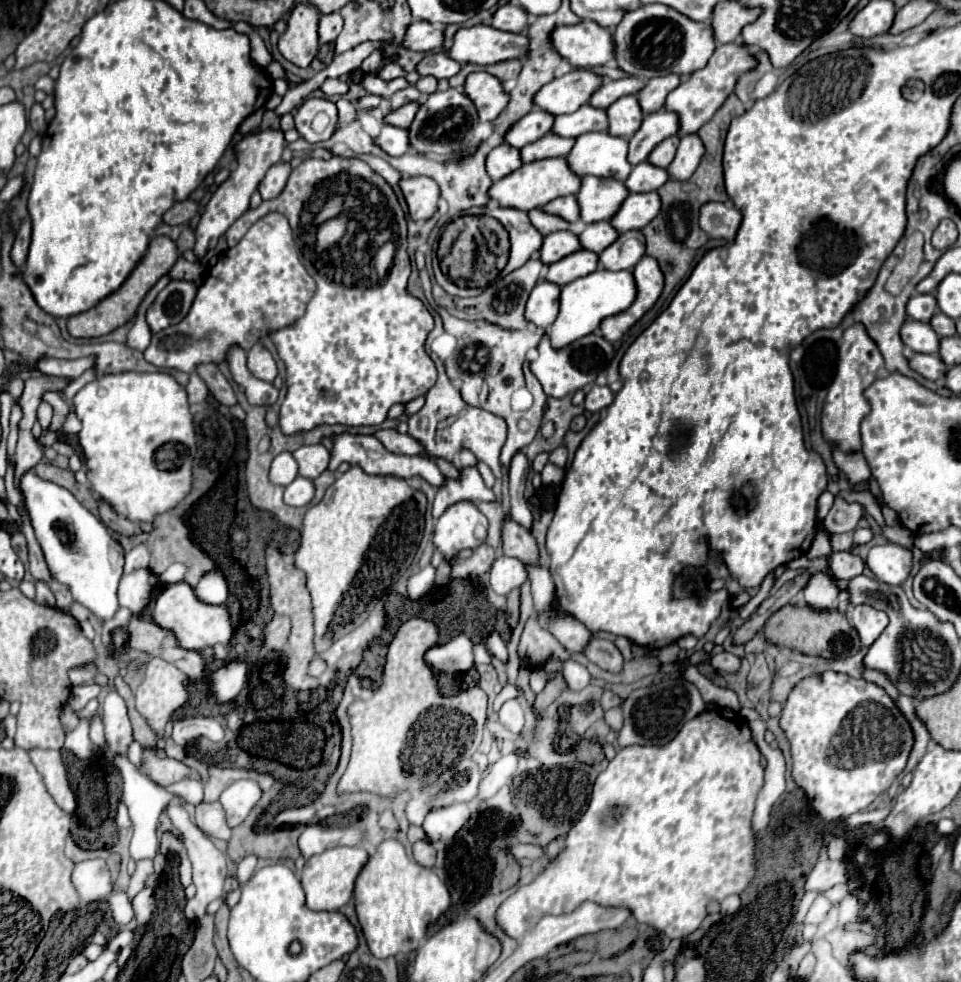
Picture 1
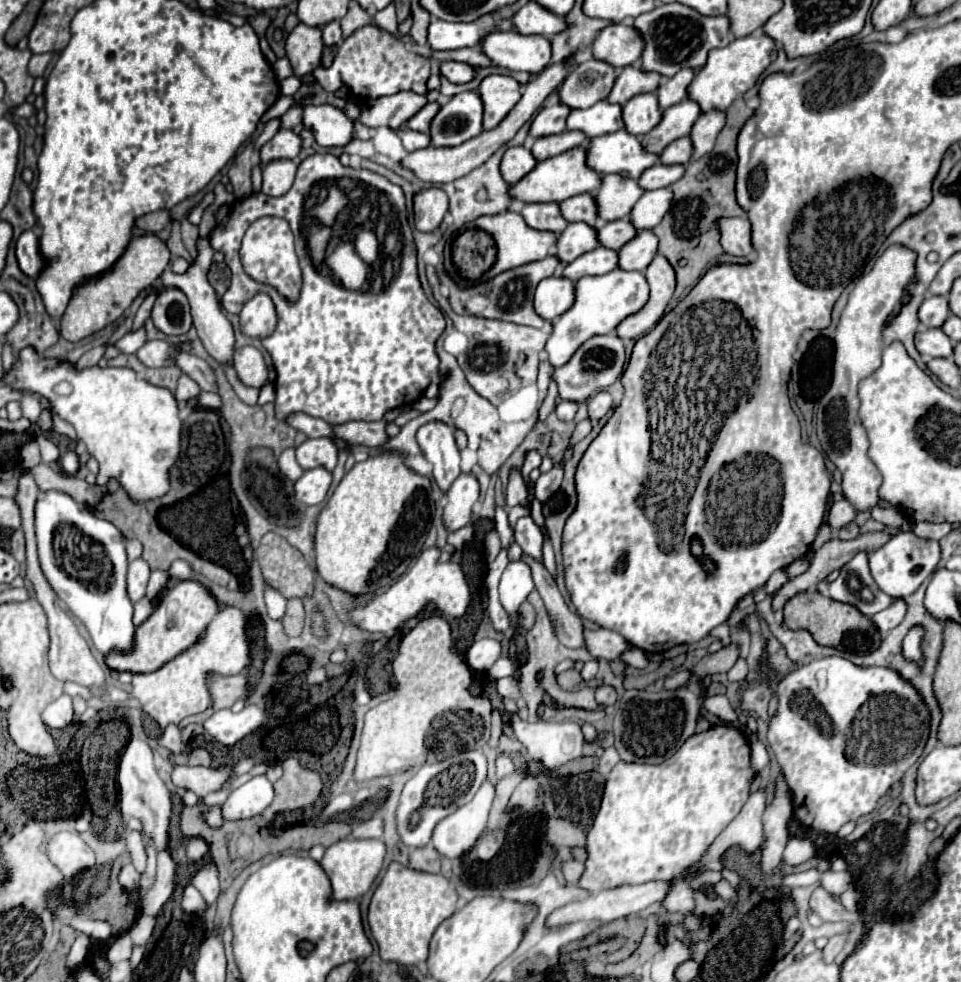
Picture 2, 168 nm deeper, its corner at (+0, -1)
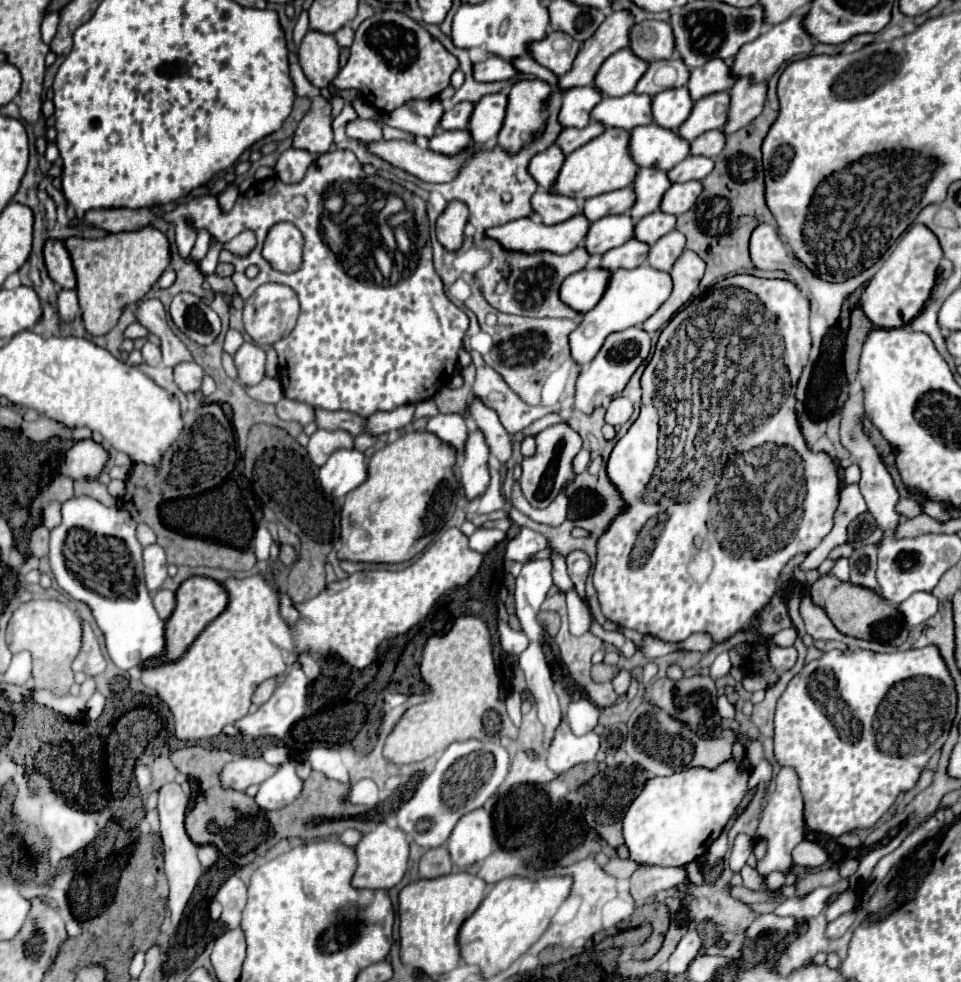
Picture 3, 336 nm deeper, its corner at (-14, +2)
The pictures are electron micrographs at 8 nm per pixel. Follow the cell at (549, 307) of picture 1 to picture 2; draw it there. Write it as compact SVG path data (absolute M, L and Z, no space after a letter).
M546 277L540 281L534 297L534 309L540 317L554 321L574 305L574 281L566 277Z

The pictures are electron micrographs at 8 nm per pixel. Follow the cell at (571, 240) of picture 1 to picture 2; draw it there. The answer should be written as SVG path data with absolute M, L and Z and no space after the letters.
M570 223L558 235L558 259L564 263L572 263L576 257L596 249L600 245L598 233L588 223Z

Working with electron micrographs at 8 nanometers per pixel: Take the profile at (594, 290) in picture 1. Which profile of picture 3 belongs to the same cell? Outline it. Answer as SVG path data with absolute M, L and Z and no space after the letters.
M638 266L634 270L614 270L610 274L608 288L602 300L582 316L582 322L578 324L578 328L568 336L572 360L576 360L576 364L580 366L588 364L596 356L596 352L600 350L608 334L620 332L632 326L640 326L666 302L670 292L672 292L672 280L668 272L654 270L650 266Z

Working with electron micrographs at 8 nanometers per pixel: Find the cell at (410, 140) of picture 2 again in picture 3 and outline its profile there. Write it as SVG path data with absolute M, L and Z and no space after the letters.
M456 130L456 132L440 132L430 138L430 148L440 154L458 154L460 150L474 146L470 132Z

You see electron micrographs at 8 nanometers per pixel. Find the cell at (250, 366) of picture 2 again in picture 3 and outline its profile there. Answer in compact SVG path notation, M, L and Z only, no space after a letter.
M244 342L240 346L234 356L234 364L238 368L240 380L248 386L260 384L266 376L266 352L254 342Z

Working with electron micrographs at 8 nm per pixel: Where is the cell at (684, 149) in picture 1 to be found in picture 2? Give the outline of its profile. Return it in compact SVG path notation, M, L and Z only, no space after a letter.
M712 109L700 115L700 119L696 121L690 133L692 143L694 143L694 159L700 159L702 155L706 155L706 151L714 147L716 137L724 125L726 125L726 111Z

